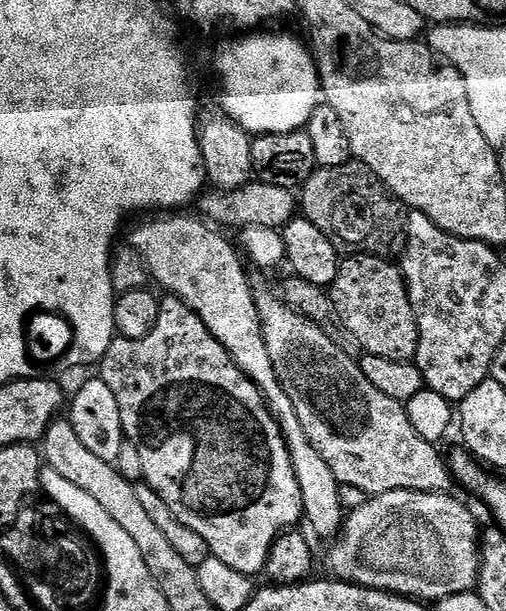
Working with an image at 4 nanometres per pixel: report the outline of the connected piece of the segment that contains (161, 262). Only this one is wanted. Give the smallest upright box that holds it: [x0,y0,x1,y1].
[129,213,345,541]

